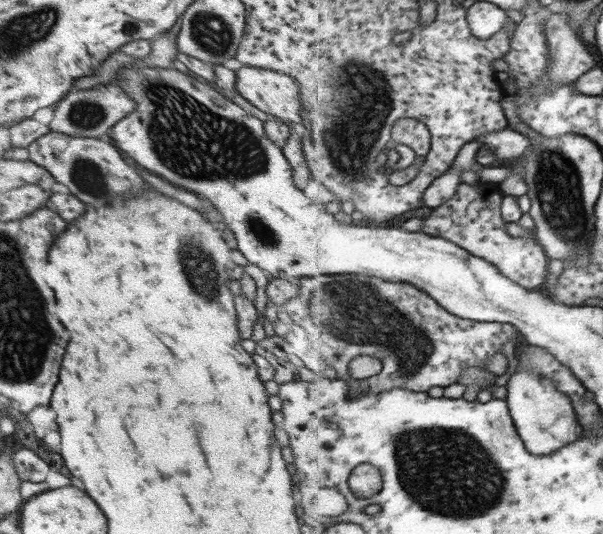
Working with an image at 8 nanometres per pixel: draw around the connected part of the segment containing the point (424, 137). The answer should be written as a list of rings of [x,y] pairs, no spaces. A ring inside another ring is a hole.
[[[403,118],[397,120],[392,127],[392,143],[405,144],[413,148],[413,152],[417,154],[415,167],[421,167],[431,149],[431,133],[422,121]]]

